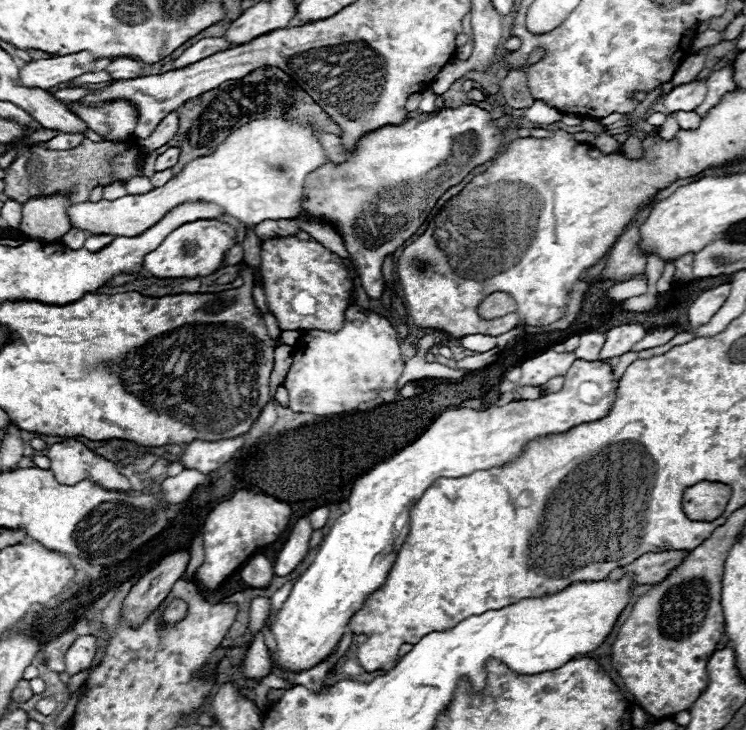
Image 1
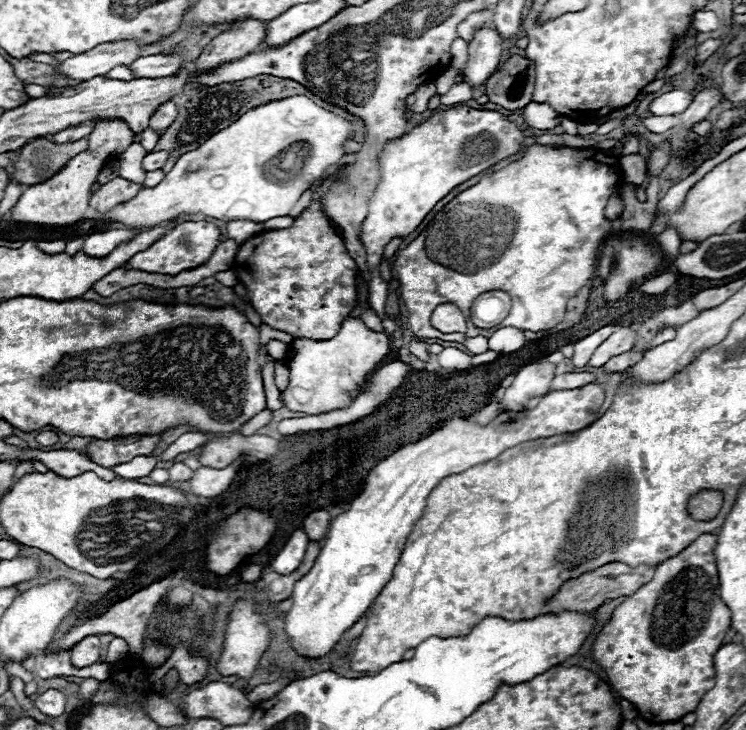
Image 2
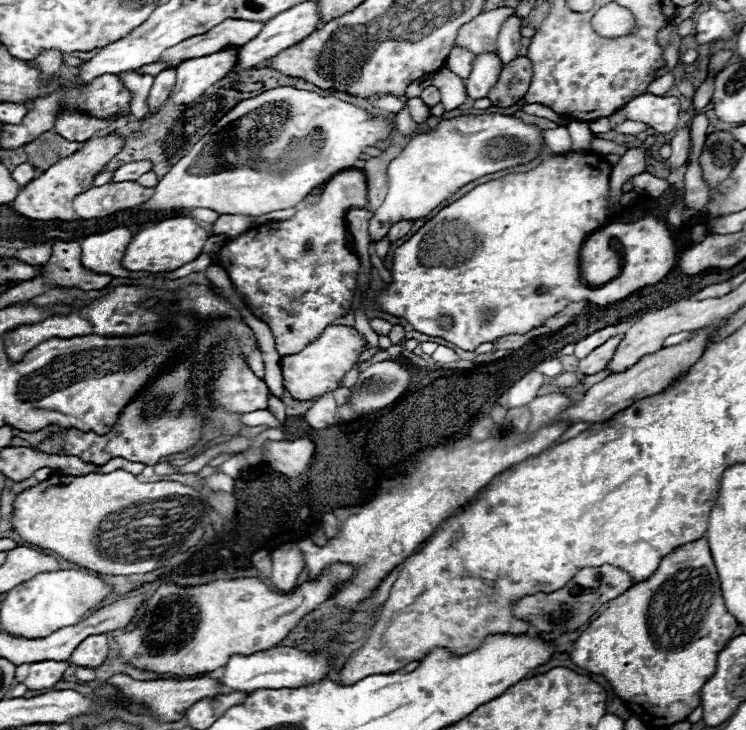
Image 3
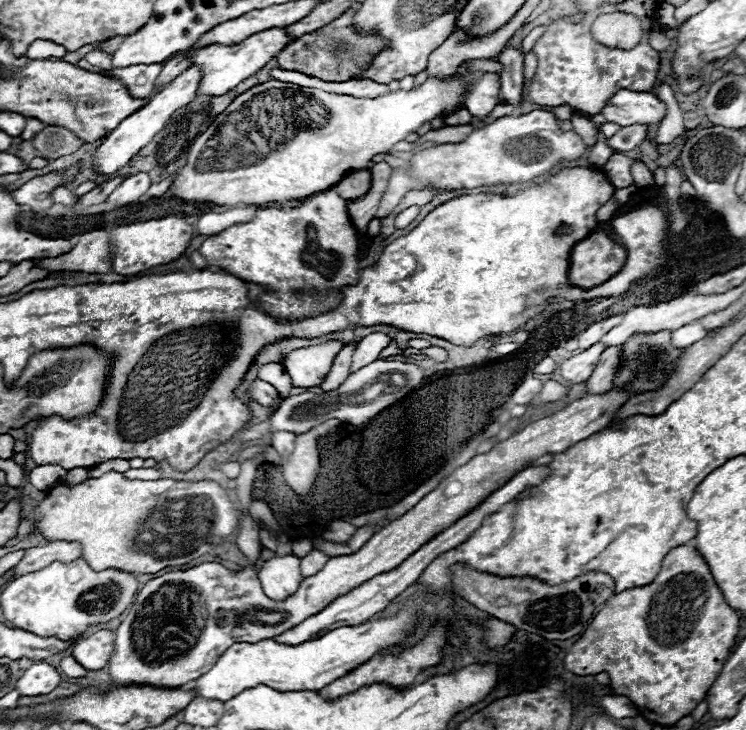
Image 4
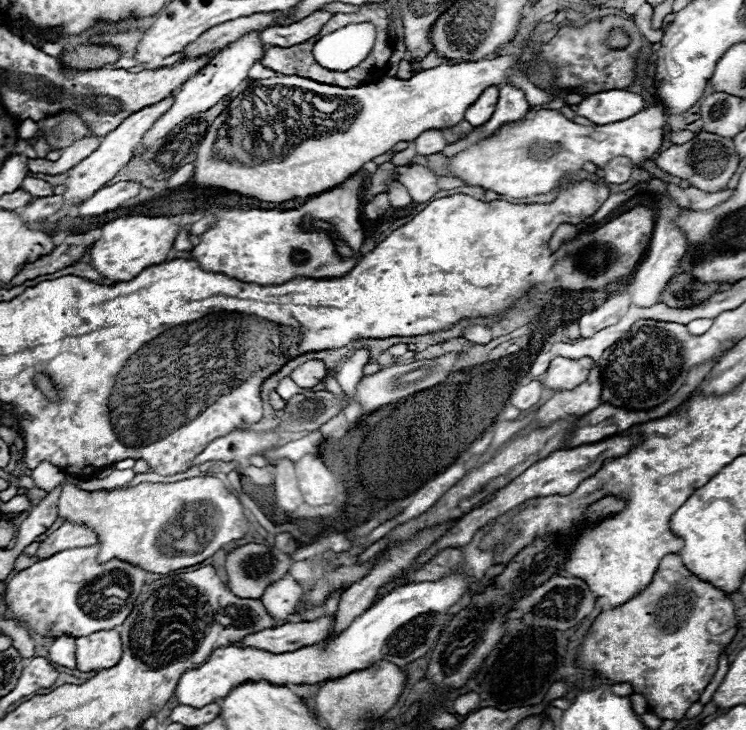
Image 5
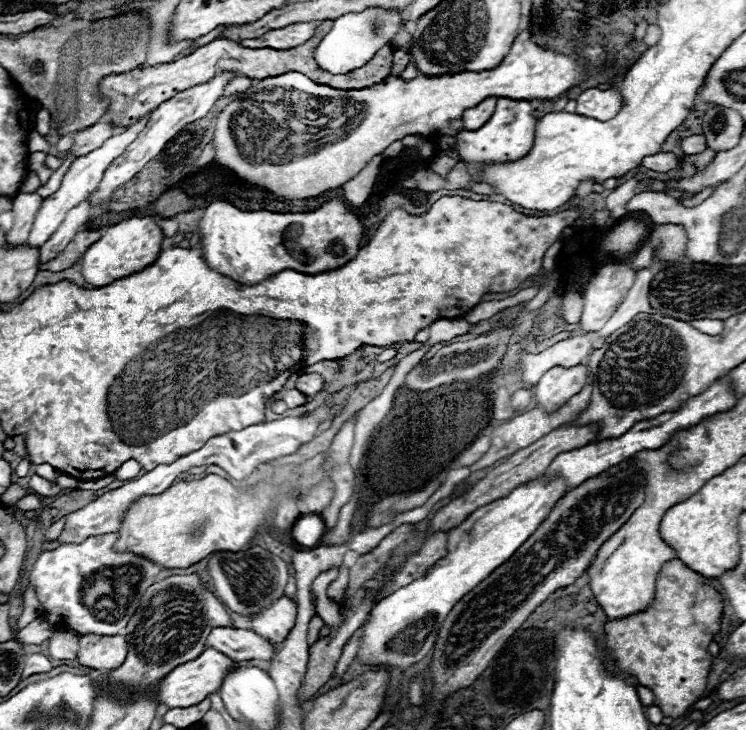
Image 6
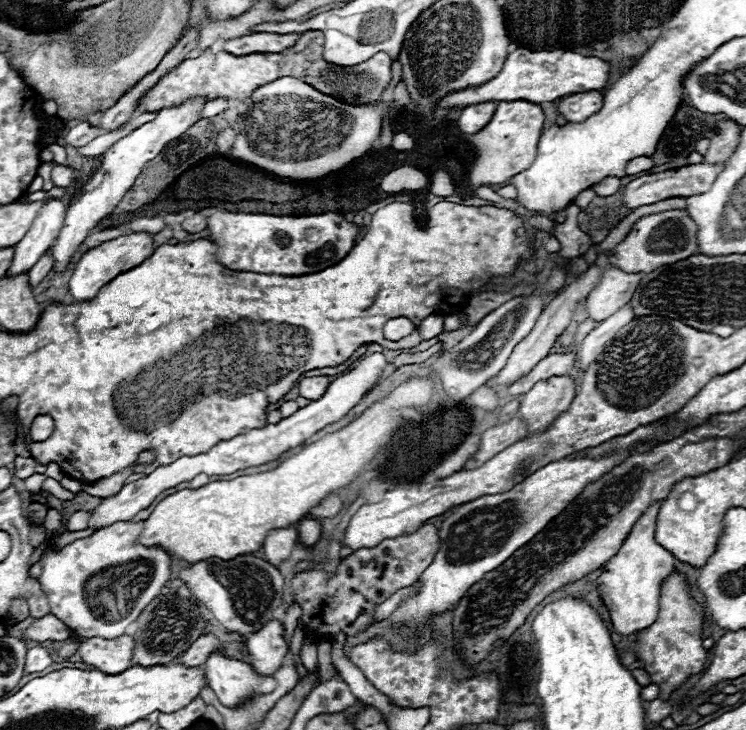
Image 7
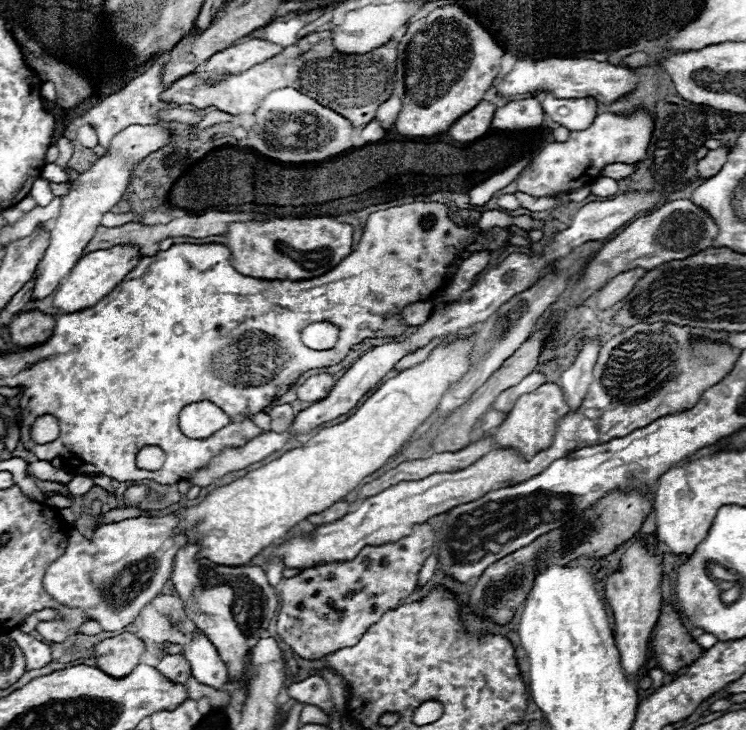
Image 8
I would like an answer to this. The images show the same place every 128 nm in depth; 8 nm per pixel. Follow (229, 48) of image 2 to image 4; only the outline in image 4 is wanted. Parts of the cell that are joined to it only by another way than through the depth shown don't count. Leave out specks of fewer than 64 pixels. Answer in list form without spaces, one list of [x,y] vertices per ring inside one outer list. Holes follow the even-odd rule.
[[[192,66],[192,68],[184,70],[180,76],[176,76],[168,86],[164,86],[164,90],[158,92],[144,108],[136,110],[124,122],[120,122],[120,126],[116,130],[112,130],[106,136],[106,140],[102,142],[102,146],[96,150],[96,154],[92,158],[94,172],[98,172],[100,176],[112,176],[122,166],[126,166],[164,128],[164,122],[172,116],[174,110],[178,110],[180,106],[186,106],[188,102],[192,102],[196,98],[198,82],[200,82],[200,70],[196,66]]]

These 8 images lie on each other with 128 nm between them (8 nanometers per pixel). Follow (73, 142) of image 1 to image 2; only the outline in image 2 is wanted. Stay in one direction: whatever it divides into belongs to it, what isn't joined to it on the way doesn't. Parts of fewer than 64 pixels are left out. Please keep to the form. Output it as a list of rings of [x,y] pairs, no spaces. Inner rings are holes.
[[[80,124],[80,126],[64,128],[64,130],[60,130],[60,132],[52,134],[52,136],[48,136],[48,138],[50,138],[50,140],[54,140],[54,142],[60,142],[60,144],[64,144],[64,142],[76,142],[76,140],[80,140],[80,138],[86,138],[92,130],[94,130],[92,126]]]

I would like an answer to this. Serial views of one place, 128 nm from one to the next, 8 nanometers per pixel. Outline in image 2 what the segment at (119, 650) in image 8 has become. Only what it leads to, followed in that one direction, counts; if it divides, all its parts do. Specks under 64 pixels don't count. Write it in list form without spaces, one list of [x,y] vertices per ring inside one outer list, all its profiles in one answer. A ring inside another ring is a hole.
[[[88,636],[84,640],[80,640],[72,650],[70,650],[72,658],[70,662],[76,666],[76,668],[84,668],[84,666],[90,666],[90,664],[96,664],[102,656],[102,642],[98,636]]]

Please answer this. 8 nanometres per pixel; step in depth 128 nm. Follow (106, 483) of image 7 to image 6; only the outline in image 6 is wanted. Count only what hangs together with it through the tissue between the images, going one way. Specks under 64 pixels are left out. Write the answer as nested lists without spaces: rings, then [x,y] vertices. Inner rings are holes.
[[[128,460],[114,472],[114,476],[116,476],[116,480],[132,480],[132,478],[138,476],[140,470],[142,468],[140,468],[140,464],[136,460]]]

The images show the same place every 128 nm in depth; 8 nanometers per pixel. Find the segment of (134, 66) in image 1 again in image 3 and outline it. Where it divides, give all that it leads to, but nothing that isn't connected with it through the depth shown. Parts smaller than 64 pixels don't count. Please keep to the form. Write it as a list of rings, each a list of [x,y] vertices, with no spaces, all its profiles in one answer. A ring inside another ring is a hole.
[[[228,18],[218,26],[214,26],[212,30],[208,30],[206,34],[184,40],[172,50],[166,50],[160,60],[172,60],[174,64],[170,68],[176,68],[182,60],[212,54],[216,50],[224,50],[224,46],[242,46],[248,40],[256,38],[256,34],[260,34],[262,28],[264,28],[264,22]]]

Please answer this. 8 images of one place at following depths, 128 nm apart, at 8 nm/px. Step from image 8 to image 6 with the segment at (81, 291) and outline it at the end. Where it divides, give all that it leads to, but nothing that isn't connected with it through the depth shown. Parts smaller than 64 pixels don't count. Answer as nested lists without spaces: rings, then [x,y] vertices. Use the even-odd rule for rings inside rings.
[[[150,216],[144,218],[130,218],[124,220],[116,226],[112,226],[98,242],[94,242],[82,256],[80,266],[82,266],[82,278],[84,282],[100,288],[106,286],[118,278],[130,276],[146,266],[150,266],[158,254],[160,254],[160,244],[162,244],[162,230],[154,224]]]

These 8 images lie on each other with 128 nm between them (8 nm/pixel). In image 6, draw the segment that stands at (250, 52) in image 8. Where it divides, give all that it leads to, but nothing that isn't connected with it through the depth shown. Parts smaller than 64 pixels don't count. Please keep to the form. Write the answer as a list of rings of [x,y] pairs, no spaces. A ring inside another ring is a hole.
[[[300,22],[290,24],[280,30],[270,30],[268,34],[262,34],[260,38],[248,38],[240,40],[238,44],[244,48],[272,48],[272,50],[288,50],[304,44],[314,36],[316,22]]]

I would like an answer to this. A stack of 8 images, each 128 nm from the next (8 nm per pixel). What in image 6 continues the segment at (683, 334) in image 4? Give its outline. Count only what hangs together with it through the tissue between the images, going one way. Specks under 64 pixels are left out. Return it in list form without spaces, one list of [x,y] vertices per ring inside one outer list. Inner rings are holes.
[[[704,318],[704,320],[694,320],[690,322],[696,330],[704,332],[704,334],[722,334],[722,328],[724,324],[720,320],[710,320],[710,318]]]

